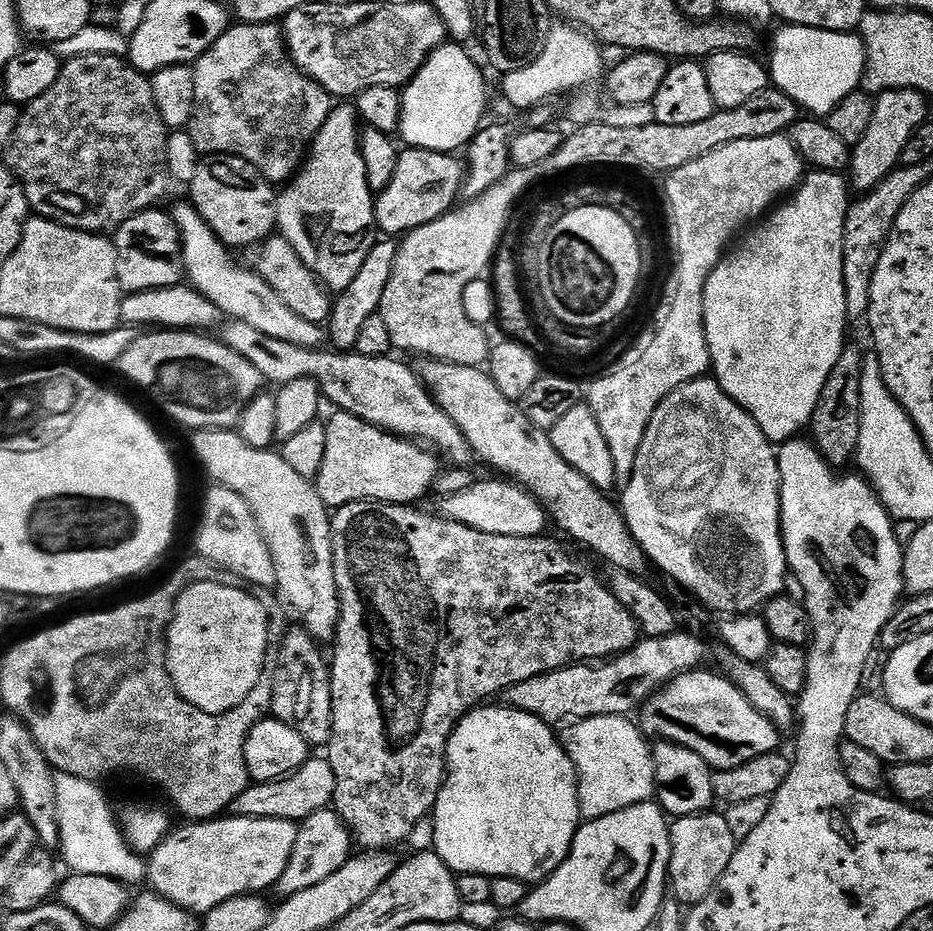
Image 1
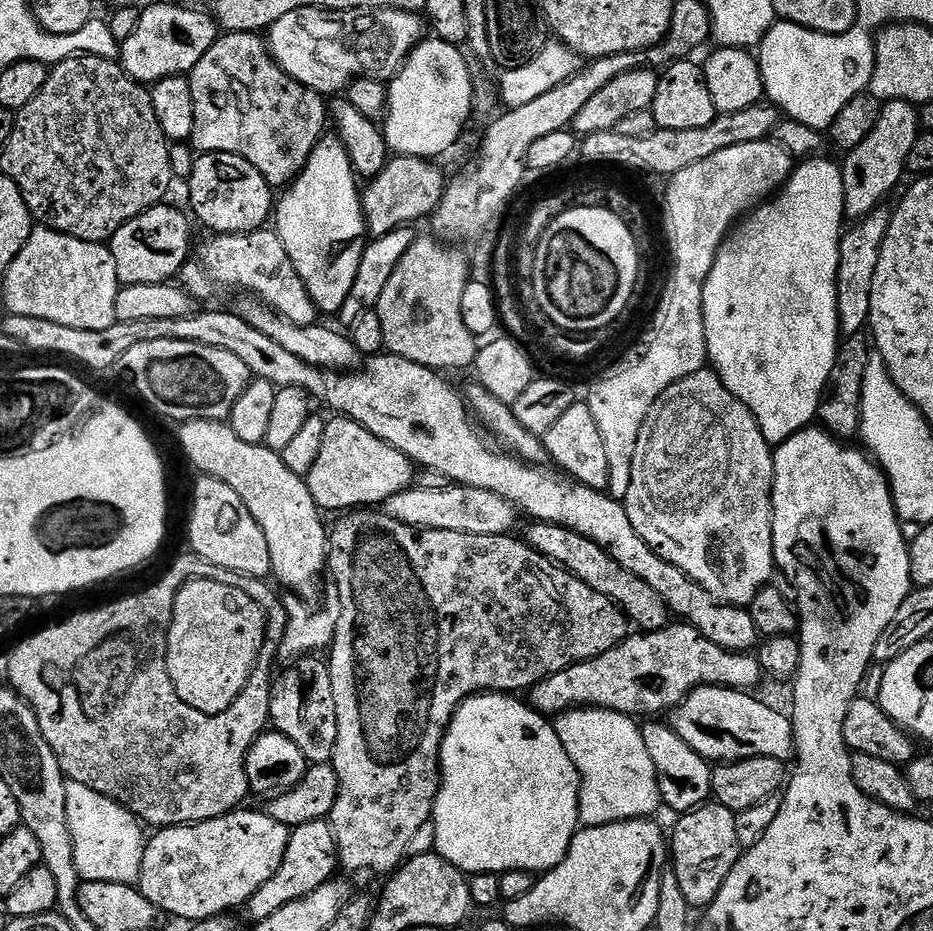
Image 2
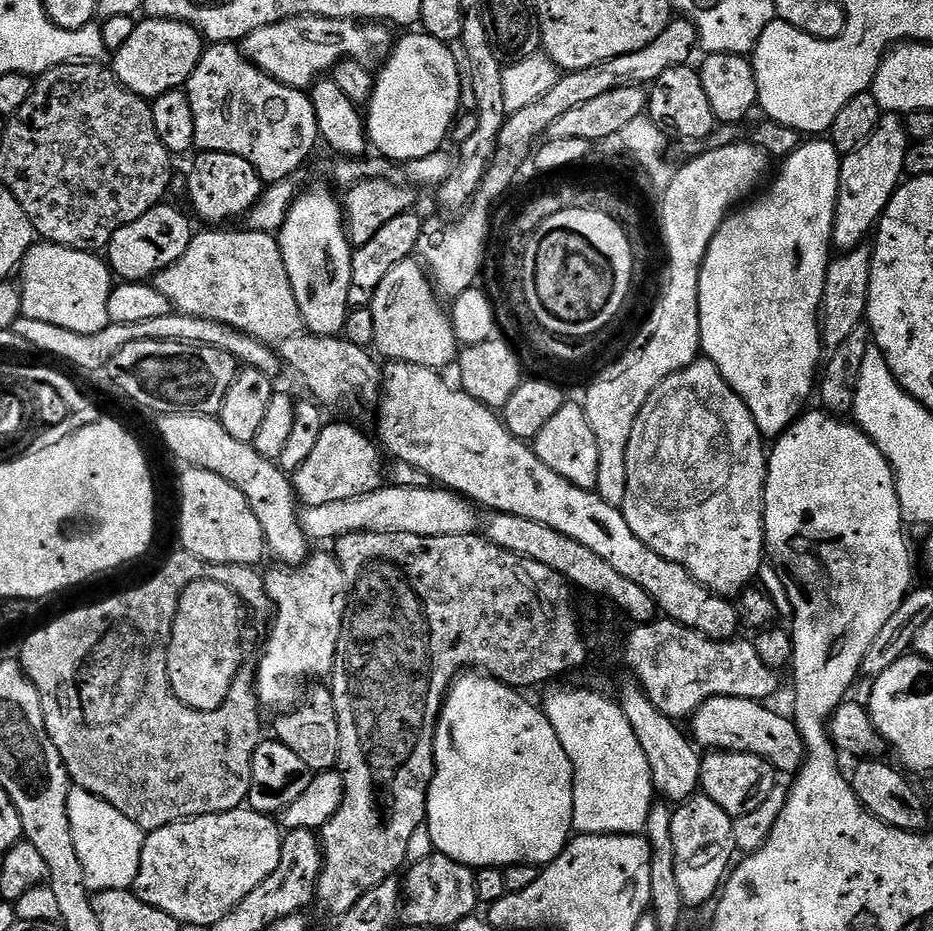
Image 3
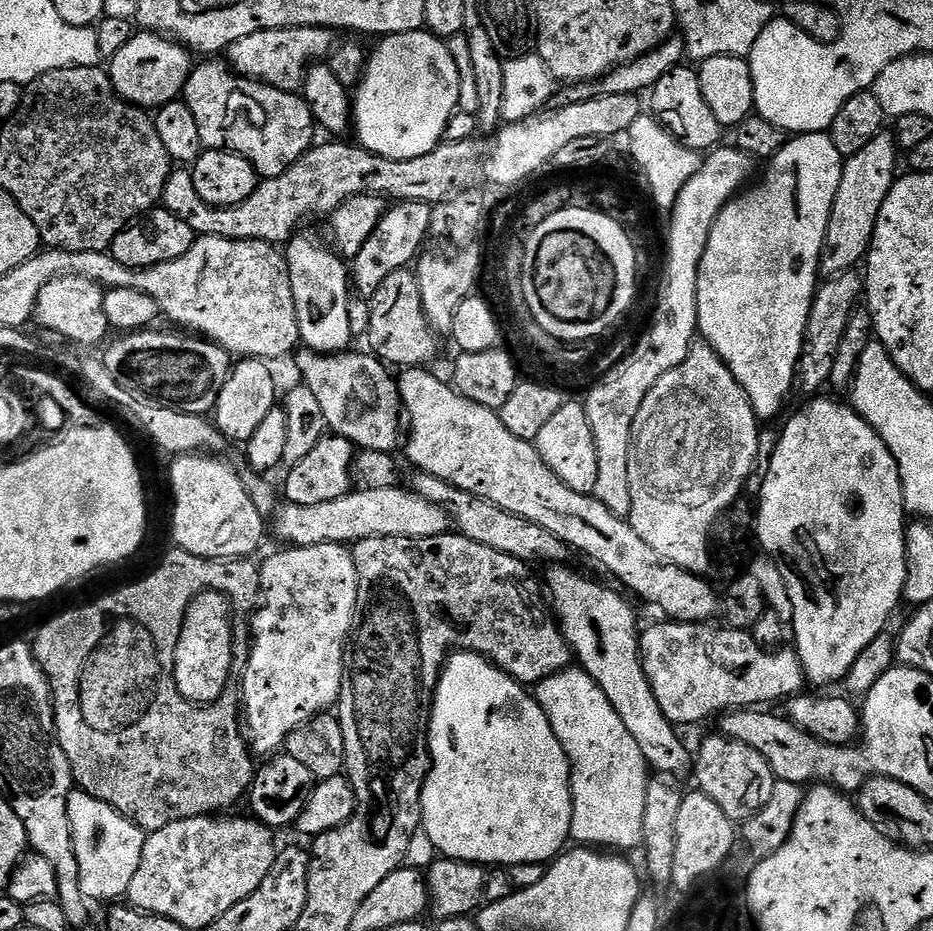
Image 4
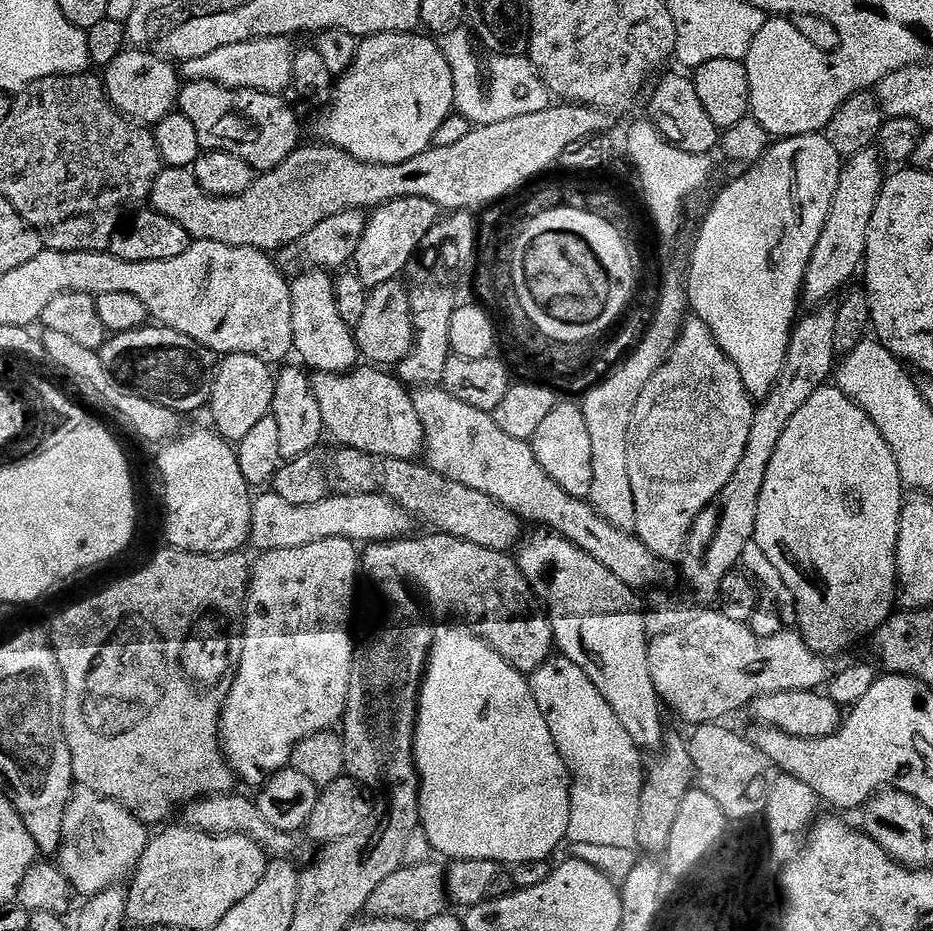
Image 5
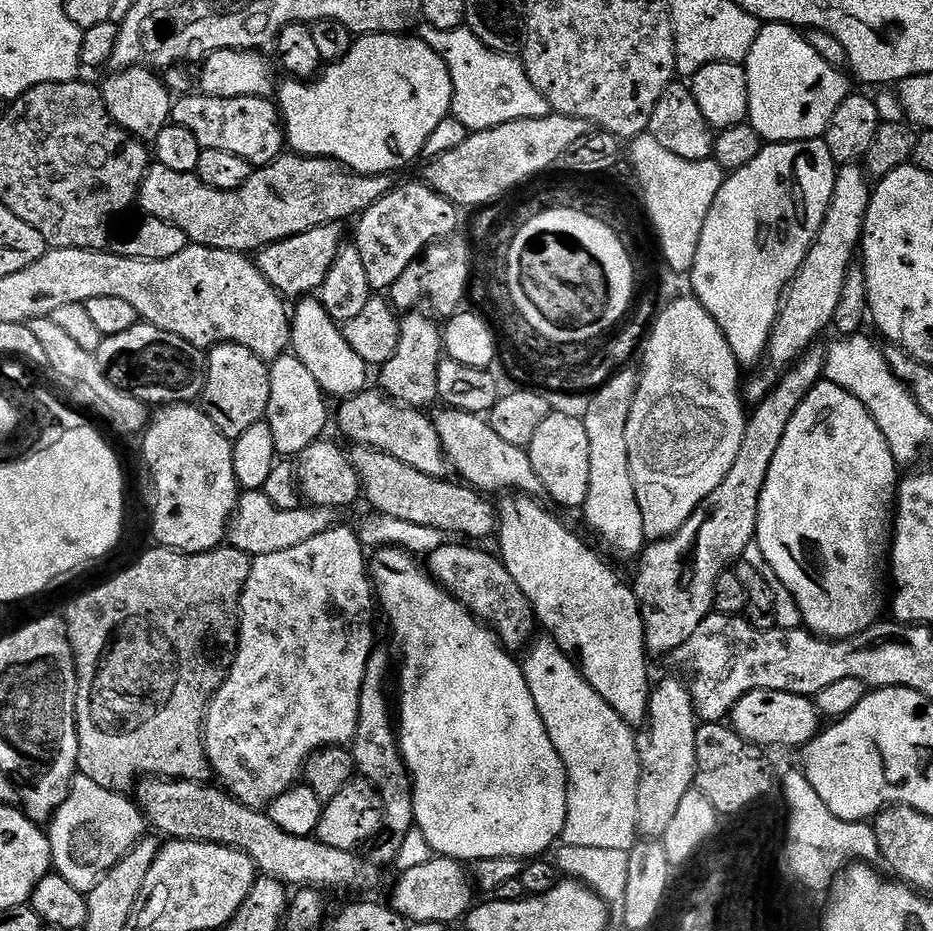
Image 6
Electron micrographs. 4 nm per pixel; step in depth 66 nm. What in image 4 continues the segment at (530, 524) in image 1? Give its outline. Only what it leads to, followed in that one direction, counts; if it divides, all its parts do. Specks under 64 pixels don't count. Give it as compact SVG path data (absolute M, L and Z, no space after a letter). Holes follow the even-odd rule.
M361 487L360 492L356 491L349 491L347 496L334 498L334 502L322 502L319 506L285 503L274 516L277 534L285 540L285 545L305 548L319 544L348 546L358 540L379 536L430 538L449 531L450 517L445 508L426 502L407 487Z

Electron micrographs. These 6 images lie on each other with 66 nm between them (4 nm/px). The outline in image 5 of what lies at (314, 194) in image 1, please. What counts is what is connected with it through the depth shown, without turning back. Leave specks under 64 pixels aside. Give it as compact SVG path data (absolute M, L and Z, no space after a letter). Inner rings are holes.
M306 270L302 274L291 281L295 355L300 355L303 363L316 372L349 373L361 363L362 357L353 329L338 314L333 277L324 270Z

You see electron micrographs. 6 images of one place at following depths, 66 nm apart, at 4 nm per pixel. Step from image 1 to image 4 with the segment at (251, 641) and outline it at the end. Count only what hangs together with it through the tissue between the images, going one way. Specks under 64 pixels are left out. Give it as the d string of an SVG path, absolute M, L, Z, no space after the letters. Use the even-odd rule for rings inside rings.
M205 589L196 594L187 607L182 634L175 651L175 684L184 698L197 706L207 706L220 699L231 681L234 662L231 601L218 591Z

